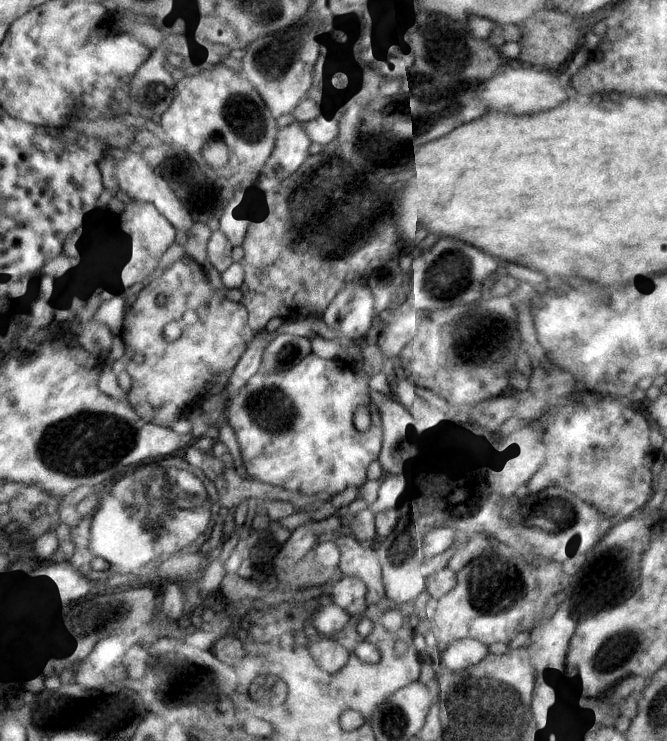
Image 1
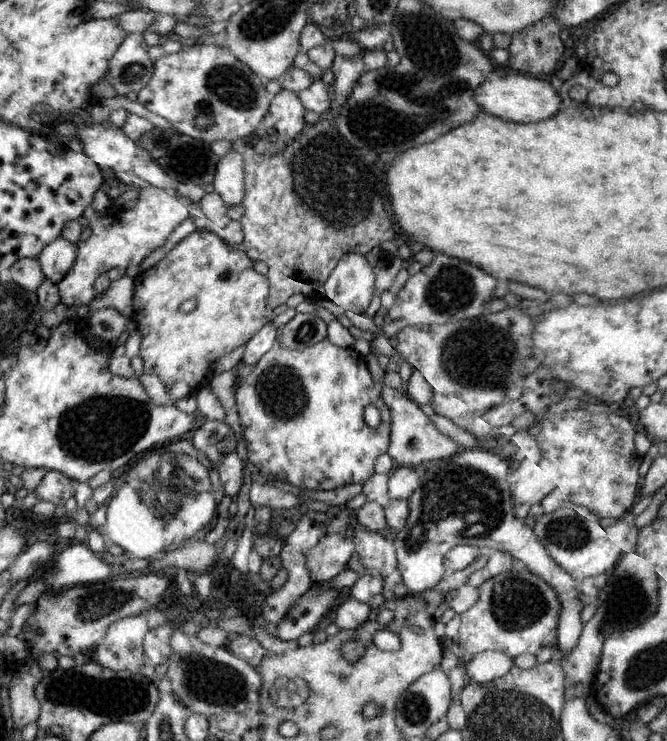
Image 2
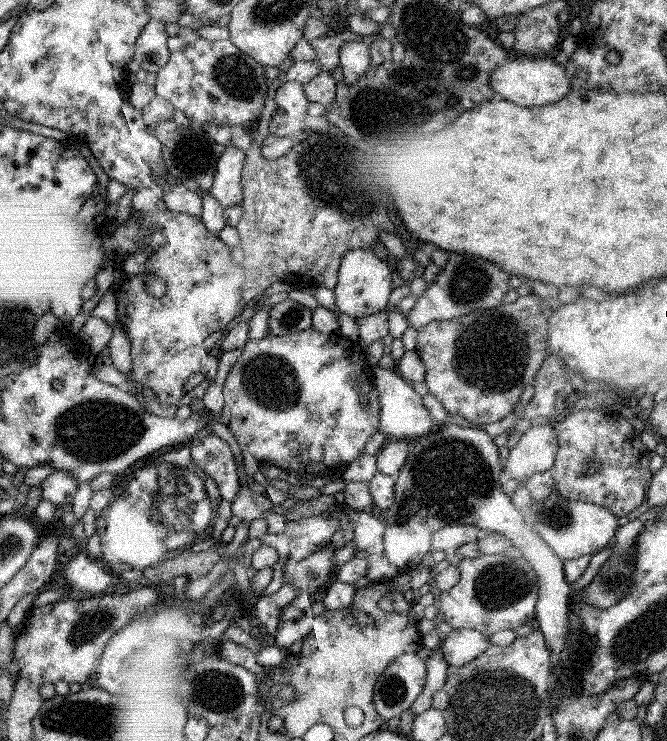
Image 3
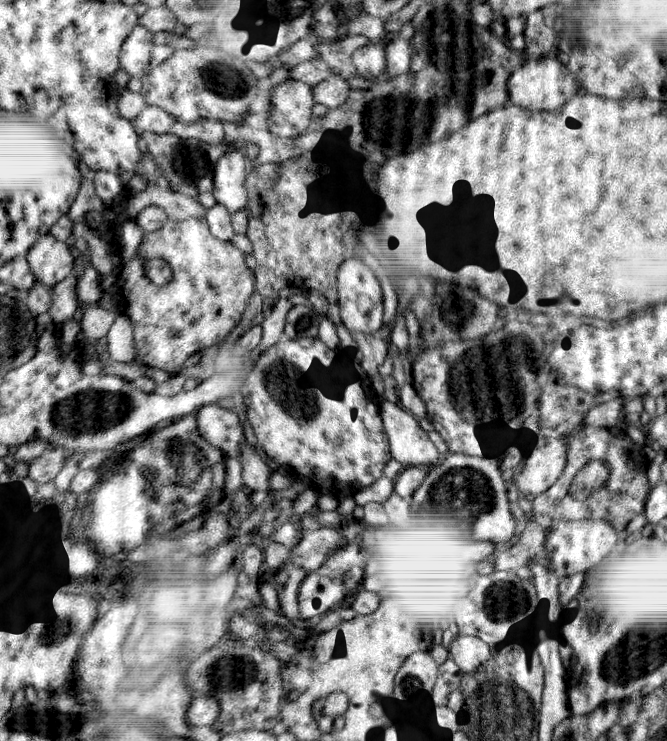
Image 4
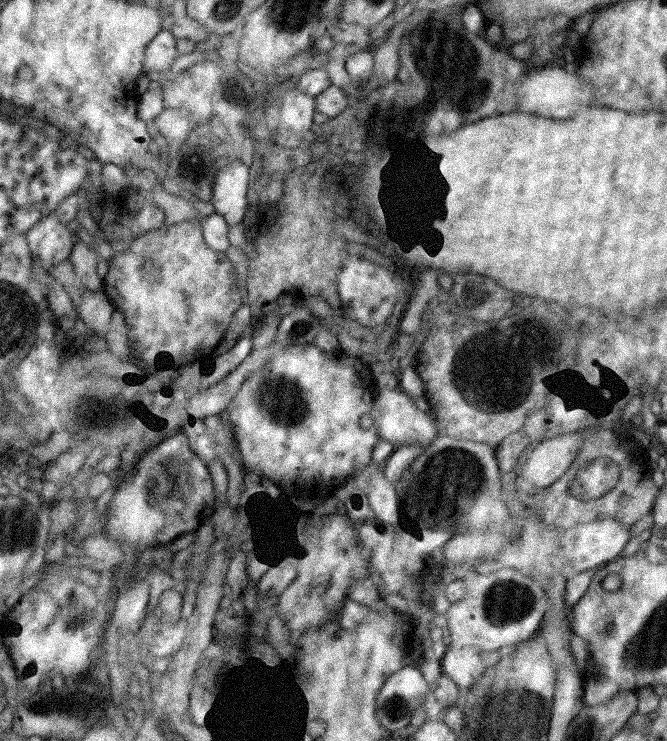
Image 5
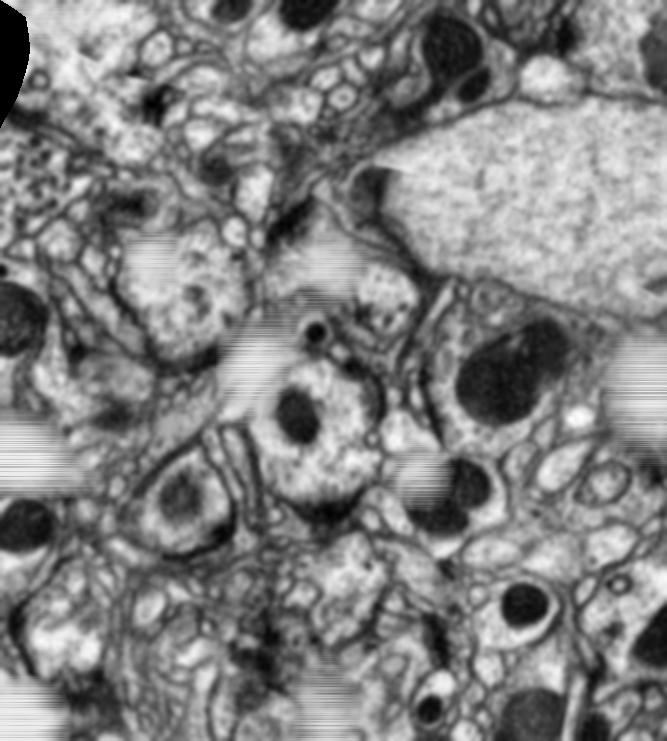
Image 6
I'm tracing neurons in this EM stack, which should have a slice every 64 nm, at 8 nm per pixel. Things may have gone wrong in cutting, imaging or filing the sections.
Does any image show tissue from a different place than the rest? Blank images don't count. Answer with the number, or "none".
none

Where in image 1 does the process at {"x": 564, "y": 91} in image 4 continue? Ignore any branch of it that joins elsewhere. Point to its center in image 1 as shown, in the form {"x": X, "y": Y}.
{"x": 520, "y": 91}

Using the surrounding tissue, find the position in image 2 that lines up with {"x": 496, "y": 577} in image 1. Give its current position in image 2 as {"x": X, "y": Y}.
{"x": 518, "y": 593}

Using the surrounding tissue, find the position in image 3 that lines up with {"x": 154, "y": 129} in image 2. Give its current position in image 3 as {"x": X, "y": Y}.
{"x": 166, "y": 119}

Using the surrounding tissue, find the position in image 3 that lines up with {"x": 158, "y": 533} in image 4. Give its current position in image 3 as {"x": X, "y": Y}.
{"x": 165, "y": 555}

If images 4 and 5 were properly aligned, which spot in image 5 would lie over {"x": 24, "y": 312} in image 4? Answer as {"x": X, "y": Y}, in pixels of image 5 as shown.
{"x": 22, "y": 297}

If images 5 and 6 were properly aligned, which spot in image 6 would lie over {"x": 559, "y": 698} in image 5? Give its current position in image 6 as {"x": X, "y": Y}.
{"x": 570, "y": 697}

